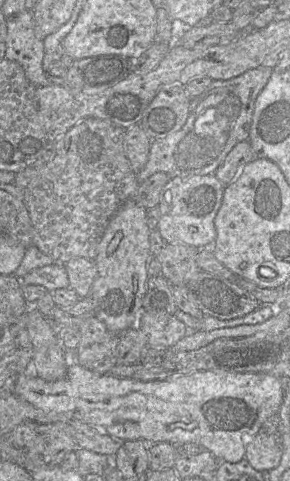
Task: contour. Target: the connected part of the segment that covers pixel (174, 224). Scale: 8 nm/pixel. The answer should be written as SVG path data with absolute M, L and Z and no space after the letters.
M214 174L171 177L160 193L158 230L166 243L203 248L216 238L215 215L221 205L223 185Z

